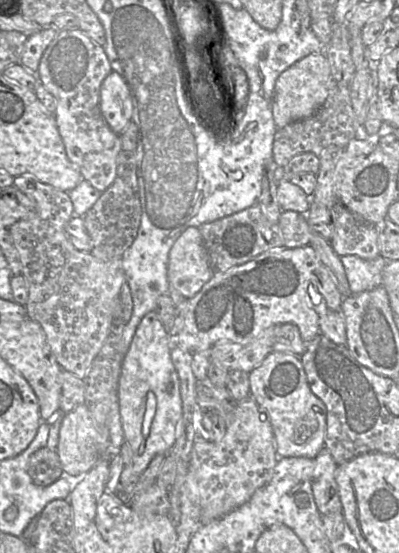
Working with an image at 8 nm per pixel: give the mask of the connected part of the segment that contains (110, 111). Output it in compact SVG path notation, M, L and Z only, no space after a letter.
M111 72L100 88L100 111L108 126L116 134L131 122L133 104L129 87L117 72Z

